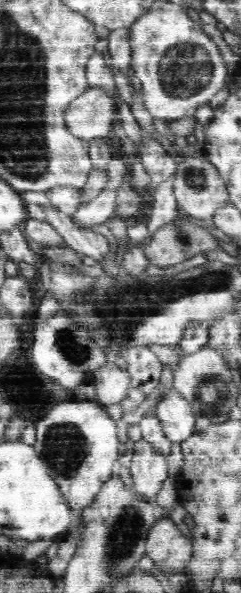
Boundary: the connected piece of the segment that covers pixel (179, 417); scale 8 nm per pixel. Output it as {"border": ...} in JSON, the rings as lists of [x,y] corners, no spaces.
{"border":[[[173,389],[166,398],[157,403],[154,415],[159,419],[159,427],[164,436],[172,443],[188,441],[196,433],[196,417],[192,413],[190,404],[185,402]]]}

